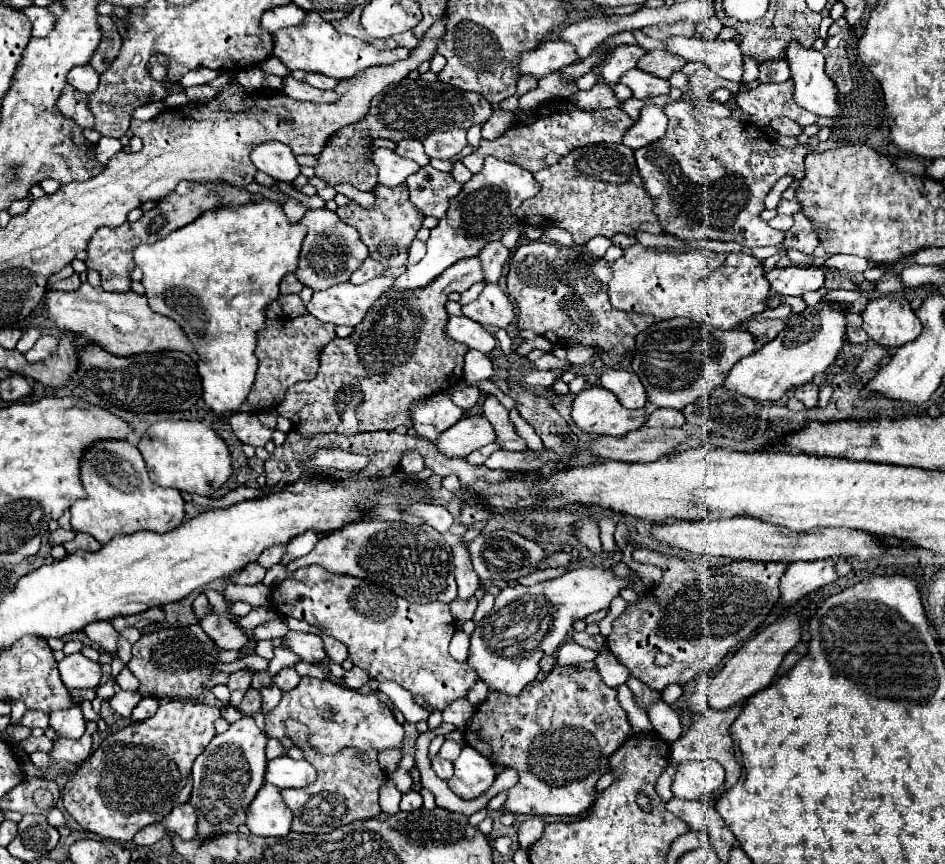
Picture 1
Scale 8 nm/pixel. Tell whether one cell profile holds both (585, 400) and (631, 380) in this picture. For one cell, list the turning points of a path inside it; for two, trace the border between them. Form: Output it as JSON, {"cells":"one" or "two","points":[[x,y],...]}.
{"cells":"two","points":[[598,383],[598,385],[601,385],[603,386],[603,388],[607,388],[608,391],[611,391],[619,399],[619,402],[625,408],[644,408]]}

